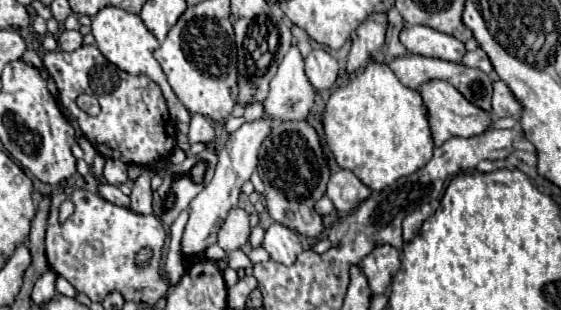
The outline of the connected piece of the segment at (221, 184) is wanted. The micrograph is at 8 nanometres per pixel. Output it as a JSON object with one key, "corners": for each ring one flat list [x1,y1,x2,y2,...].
{"corners":[[262,117,254,123,244,123,236,133,228,135,224,147,218,151,218,165,214,179,206,185,206,189,190,203,190,217,182,235,180,253,182,257,192,257,198,253,204,253,210,245,216,243,216,233,222,227,228,211,238,203,238,197,242,193,244,181,250,179,250,175,256,169,258,163,258,149,266,135,270,133,270,119]]}

